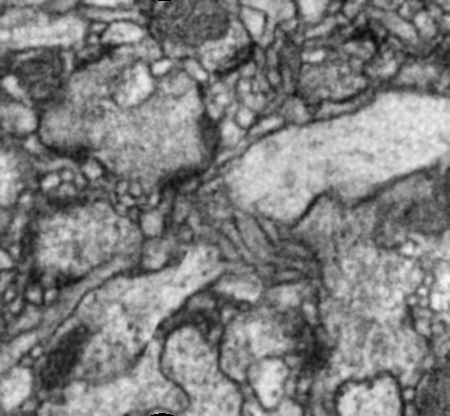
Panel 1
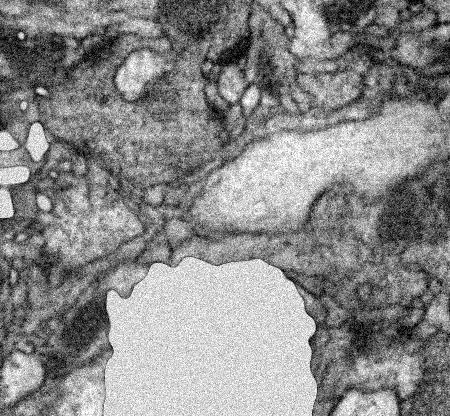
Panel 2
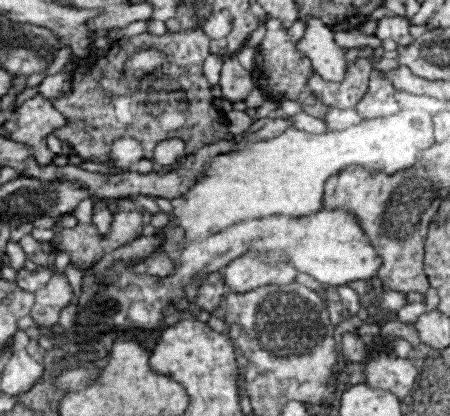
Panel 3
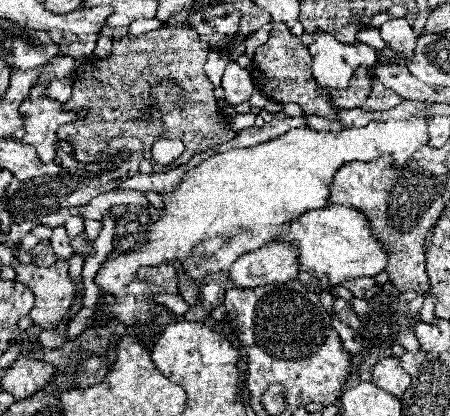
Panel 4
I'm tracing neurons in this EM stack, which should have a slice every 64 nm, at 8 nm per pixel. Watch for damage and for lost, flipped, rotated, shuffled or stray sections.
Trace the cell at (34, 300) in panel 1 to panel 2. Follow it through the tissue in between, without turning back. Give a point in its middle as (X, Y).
(36, 274)

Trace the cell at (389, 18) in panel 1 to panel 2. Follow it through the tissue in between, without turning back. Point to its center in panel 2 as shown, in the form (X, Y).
(419, 51)

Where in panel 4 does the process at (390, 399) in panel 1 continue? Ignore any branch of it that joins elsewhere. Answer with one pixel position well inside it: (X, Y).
(377, 414)

